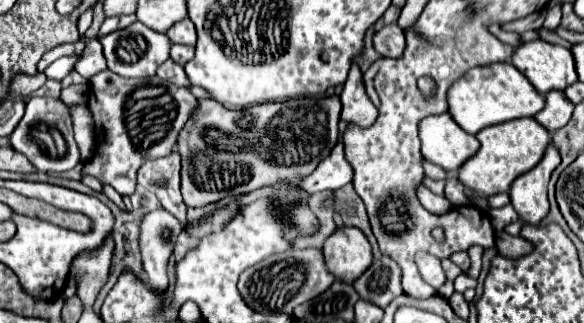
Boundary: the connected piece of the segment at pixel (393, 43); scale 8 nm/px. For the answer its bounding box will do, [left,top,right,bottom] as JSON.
[372,24,406,58]

